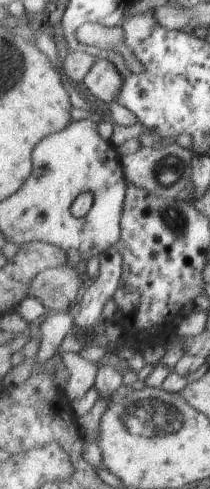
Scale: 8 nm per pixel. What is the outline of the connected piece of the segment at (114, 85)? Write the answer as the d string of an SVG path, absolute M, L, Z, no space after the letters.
M97 58L95 65L91 67L91 73L84 79L90 93L105 103L117 101L117 95L125 85L123 81L125 79L115 63L107 58Z

